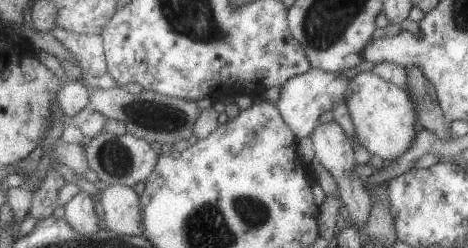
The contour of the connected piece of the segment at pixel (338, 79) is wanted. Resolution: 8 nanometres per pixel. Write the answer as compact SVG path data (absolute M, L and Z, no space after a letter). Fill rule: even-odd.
M309 68L304 74L296 75L280 87L279 97L274 102L283 121L289 126L297 139L310 136L318 117L335 106L345 104L345 92L349 80L340 73L326 72L319 68Z

